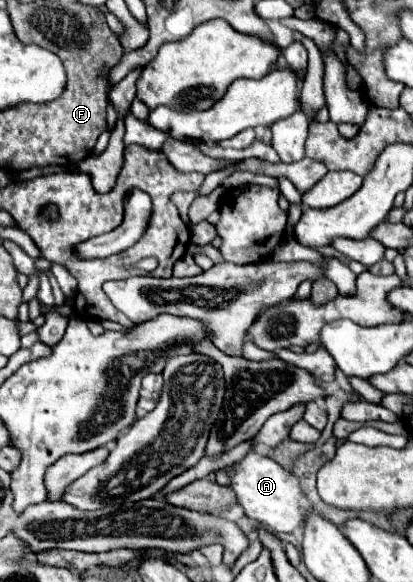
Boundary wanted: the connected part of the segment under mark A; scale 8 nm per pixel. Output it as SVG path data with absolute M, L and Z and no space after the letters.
M251 450L241 462L227 468L227 472L231 474L231 488L237 494L237 502L245 510L245 516L259 520L275 532L295 532L303 526L307 512L313 510L301 494L299 480L283 470L275 460L261 456L255 450Z

